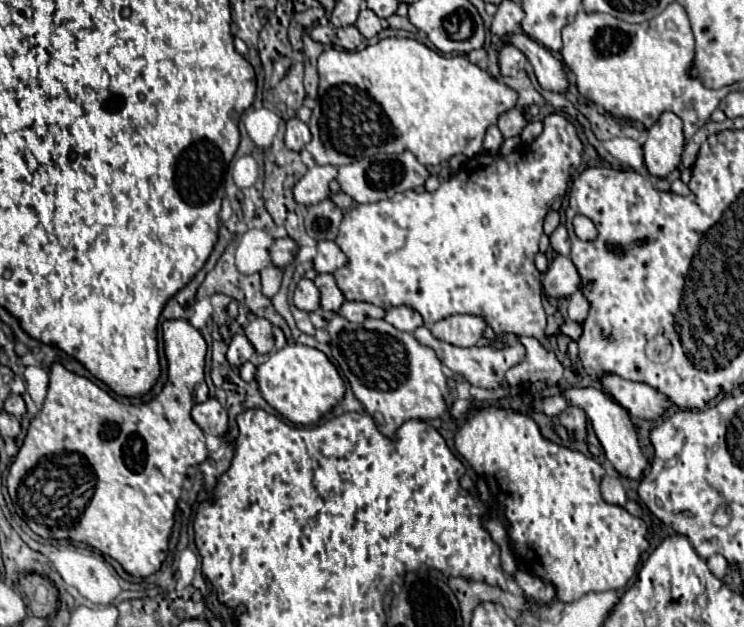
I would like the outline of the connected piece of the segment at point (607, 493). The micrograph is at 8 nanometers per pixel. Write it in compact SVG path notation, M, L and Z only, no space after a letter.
M605 476L600 485L603 499L615 505L625 506L628 497L619 478Z

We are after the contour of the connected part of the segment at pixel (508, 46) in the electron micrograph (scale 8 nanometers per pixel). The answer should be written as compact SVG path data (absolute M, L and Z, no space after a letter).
M504 43L502 49L498 51L498 65L500 65L502 75L514 77L518 71L522 71L526 67L526 57L512 43Z

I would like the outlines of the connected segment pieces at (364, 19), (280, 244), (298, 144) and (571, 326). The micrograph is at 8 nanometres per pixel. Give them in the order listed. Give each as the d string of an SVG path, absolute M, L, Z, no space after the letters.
M362 7L360 15L358 15L358 21L356 21L356 27L366 39L370 39L370 37L374 37L382 31L382 21L368 7Z
M284 237L284 239L276 239L270 247L270 259L276 267L286 267L294 261L294 255L298 251L298 245L290 239L290 237Z
M298 117L286 121L286 147L292 151L300 151L310 141L308 125L302 123Z
M564 321L559 327L559 331L564 335L568 335L568 337L572 337L572 339L576 341L576 339L580 339L580 335L582 335L582 323Z

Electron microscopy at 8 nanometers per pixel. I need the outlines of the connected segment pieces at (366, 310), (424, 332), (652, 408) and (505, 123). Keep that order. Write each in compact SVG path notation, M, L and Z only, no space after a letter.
M344 301L342 309L338 311L342 317L346 317L348 321L364 321L366 317L374 317L374 319L382 319L384 317L384 309L370 305L370 303L358 303L358 301Z
M418 327L414 331L414 337L422 343L422 345L428 345L436 351L438 359L452 371L452 373L458 373L458 375L464 375L472 385L476 387L484 387L484 389L496 389L496 385L504 383L504 373L518 365L522 359L524 359L524 347L522 345L508 345L508 349L492 349L492 347L456 347L456 345L450 345L446 341L440 341L432 335L432 331L428 327Z
M602 373L598 381L602 389L612 395L616 403L620 403L632 417L658 419L670 405L670 401L662 393L644 383L626 381L614 373Z
M510 109L510 111L506 111L506 113L502 113L500 117L498 117L498 129L502 131L502 135L508 139L508 137L516 137L516 135L520 135L520 131L526 127L526 119L524 119L524 115L520 113L520 109Z

